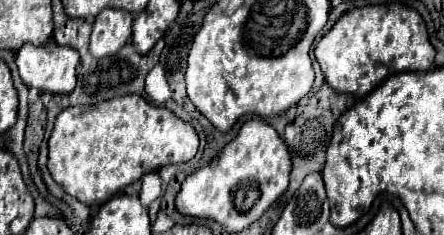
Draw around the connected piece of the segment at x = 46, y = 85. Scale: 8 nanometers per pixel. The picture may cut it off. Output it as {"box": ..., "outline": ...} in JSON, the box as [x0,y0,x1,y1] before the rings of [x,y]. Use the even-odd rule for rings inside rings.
{"box":[16,41,80,93],"outline":[[[48,41],[44,45],[24,45],[16,53],[16,65],[22,81],[28,87],[34,87],[42,93],[72,93],[76,87],[76,69],[80,63],[80,55],[72,47],[62,47],[56,41]]]}

